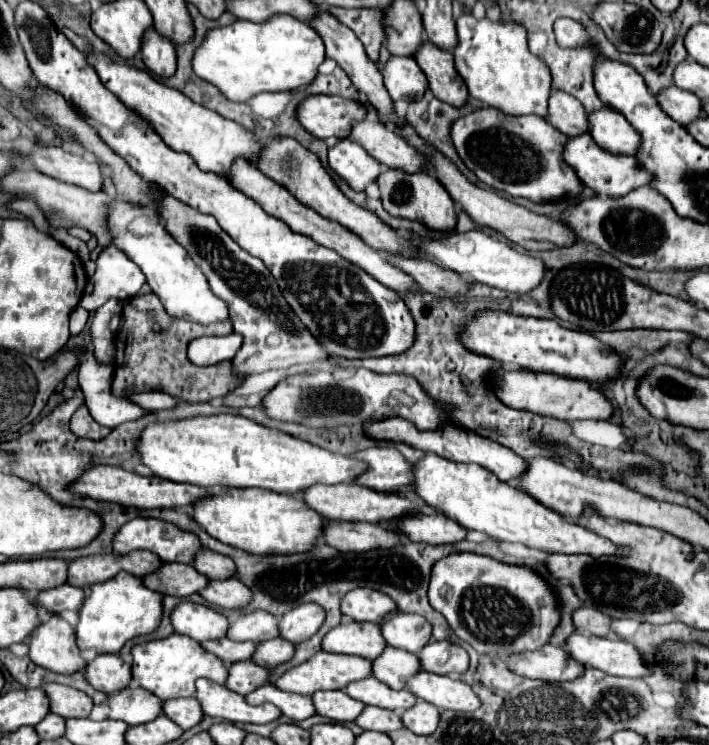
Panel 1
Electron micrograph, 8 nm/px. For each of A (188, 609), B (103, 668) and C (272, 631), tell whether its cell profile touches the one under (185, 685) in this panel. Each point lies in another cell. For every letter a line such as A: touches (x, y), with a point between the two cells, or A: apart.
A: touches (188, 637)
B: touches (131, 672)
C: apart

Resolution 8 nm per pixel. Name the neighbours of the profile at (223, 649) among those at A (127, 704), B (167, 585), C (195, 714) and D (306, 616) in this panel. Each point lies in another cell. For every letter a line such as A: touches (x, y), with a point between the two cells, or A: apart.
A: apart
B: apart
C: apart
D: apart

